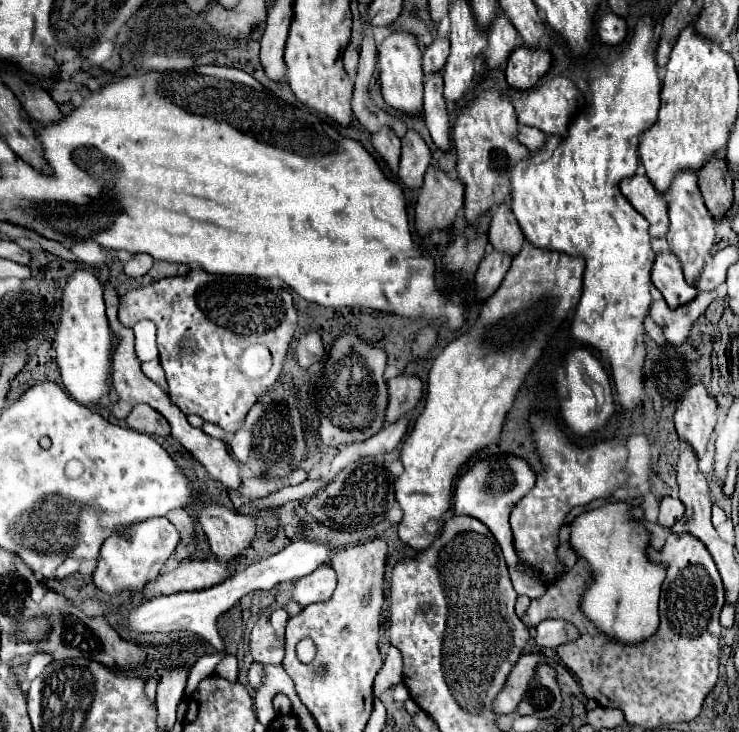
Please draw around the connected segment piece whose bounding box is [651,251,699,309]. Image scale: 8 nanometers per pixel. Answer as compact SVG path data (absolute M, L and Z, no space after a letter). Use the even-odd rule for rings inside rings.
M659 251L651 269L651 283L661 291L667 305L677 309L697 297L697 287L689 285L681 275L681 263L671 251Z

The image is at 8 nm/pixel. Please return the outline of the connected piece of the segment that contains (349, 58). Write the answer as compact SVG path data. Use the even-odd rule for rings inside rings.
M349 45L349 47L345 49L345 55L343 55L343 57L345 57L345 59L343 59L345 69L351 71L351 69L357 67L357 61L359 61L359 49L357 49L355 45Z

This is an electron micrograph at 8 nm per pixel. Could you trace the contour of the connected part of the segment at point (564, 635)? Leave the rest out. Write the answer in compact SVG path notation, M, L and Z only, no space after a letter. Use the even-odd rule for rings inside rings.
M541 621L537 627L535 627L535 643L539 647L545 647L545 649L557 649L559 645L563 643L569 643L569 641L575 641L577 639L577 631L575 627L571 627L569 623L563 623L563 621Z

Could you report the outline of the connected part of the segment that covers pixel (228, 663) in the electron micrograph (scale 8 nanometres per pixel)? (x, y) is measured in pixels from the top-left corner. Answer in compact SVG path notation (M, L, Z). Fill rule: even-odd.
M225 655L215 669L215 675L235 683L238 679L238 661L233 655Z

